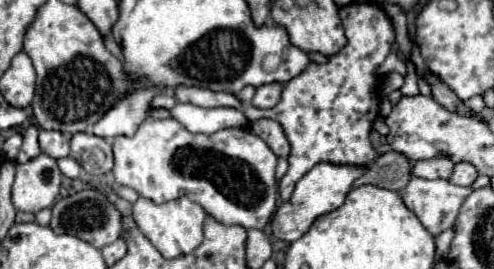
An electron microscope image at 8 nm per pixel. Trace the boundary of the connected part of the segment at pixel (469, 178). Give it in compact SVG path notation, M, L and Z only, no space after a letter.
M456 163L454 173L450 175L450 183L462 185L462 187L472 187L478 177L478 169L472 163Z

